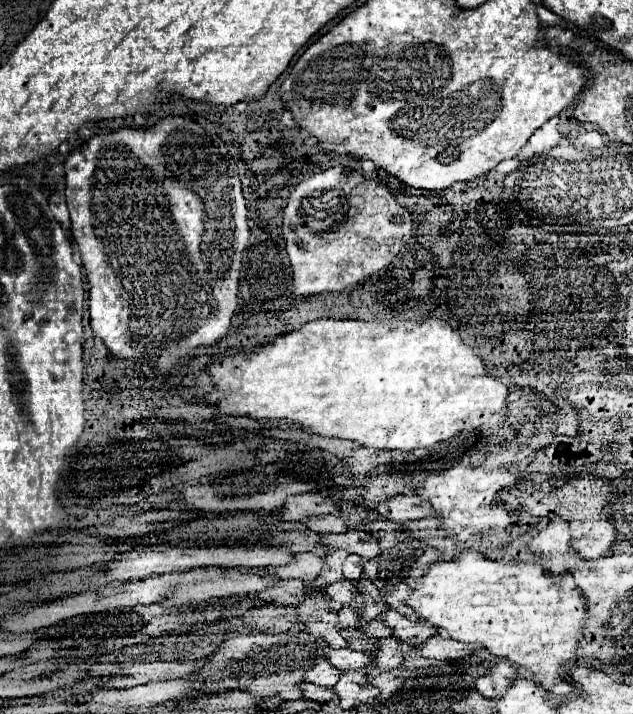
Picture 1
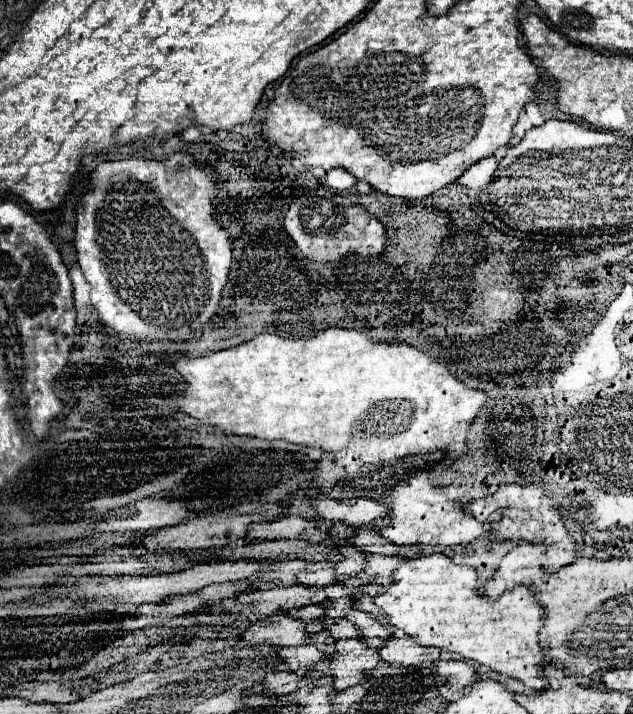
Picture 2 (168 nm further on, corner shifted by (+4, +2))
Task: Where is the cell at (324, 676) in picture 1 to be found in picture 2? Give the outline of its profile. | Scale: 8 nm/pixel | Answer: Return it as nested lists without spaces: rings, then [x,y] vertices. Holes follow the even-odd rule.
[[[272,672],[266,676],[266,680],[256,686],[256,692],[262,694],[262,692],[274,692],[278,696],[284,696],[284,694],[292,694],[300,682],[302,682],[304,676],[298,676],[296,672]]]

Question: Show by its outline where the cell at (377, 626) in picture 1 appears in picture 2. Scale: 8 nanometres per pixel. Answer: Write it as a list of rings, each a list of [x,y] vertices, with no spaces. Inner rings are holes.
[[[334,620],[334,622],[327,623],[325,629],[330,633],[332,638],[340,640],[340,638],[358,638],[362,632],[356,628],[356,624],[348,622],[348,620]]]

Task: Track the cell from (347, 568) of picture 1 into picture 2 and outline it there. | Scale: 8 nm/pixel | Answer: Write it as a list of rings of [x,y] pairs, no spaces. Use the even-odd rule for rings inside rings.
[[[326,562],[310,564],[306,570],[298,574],[298,584],[304,584],[304,586],[328,586],[334,582],[336,582],[336,572]]]

